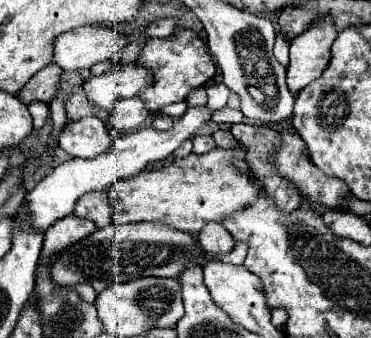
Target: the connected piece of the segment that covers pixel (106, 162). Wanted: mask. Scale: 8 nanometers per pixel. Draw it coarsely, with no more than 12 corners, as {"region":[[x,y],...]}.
{"region":[[190,106],[166,132],[140,128],[108,154],[56,166],[24,196],[38,230],[164,160],[214,118]]}

